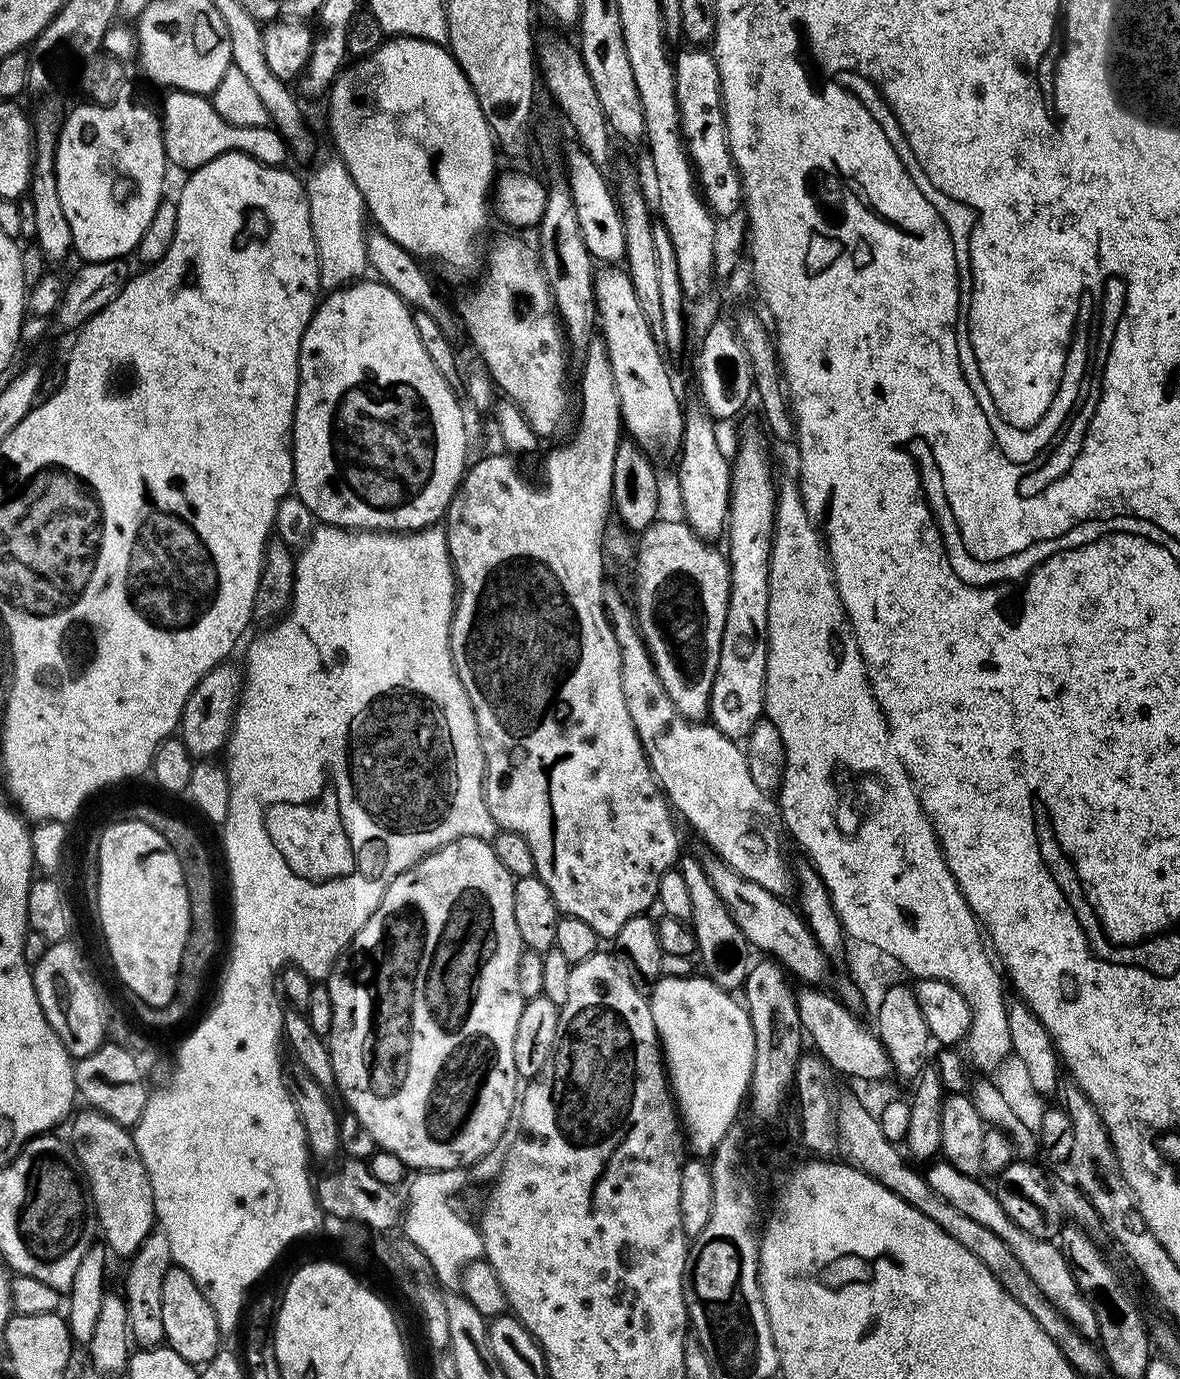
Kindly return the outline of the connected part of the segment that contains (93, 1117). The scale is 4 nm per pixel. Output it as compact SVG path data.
M96 1109L82 1110L73 1117L72 1140L94 1194L97 1221L109 1251L130 1258L156 1226L156 1206L149 1172L129 1129Z

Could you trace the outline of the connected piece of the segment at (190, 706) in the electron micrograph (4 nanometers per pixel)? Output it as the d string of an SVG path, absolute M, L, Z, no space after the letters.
M232 662L219 664L204 675L202 682L194 686L190 698L180 715L178 739L186 746L193 758L212 758L216 751L223 749L228 743L228 735L232 732L232 717L236 715L238 697L242 691L242 672Z

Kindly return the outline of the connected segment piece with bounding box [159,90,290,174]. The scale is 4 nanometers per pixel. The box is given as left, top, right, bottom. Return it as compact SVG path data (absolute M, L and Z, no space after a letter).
M172 90L164 100L164 112L159 113L160 133L164 139L164 158L169 165L185 168L191 174L197 168L206 166L214 158L227 152L244 152L263 164L283 165L284 155L289 155L289 147L283 137L269 125L240 128L228 124L212 104L207 95L186 90Z

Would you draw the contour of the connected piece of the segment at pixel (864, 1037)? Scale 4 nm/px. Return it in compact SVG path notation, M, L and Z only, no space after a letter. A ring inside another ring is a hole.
M804 986L796 992L800 1027L815 1051L833 1073L853 1076L856 1080L884 1080L892 1072L886 1050L871 1027L860 1024L846 1004L820 986Z

